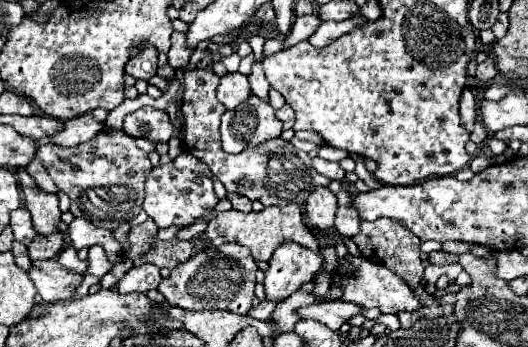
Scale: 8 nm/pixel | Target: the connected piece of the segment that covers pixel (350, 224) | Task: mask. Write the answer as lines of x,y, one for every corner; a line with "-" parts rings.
345,189
339,191
337,195
339,199
339,211
335,217
335,229
343,235
343,237
355,237
361,231
361,219
357,215
355,209
351,209
349,205
349,193

